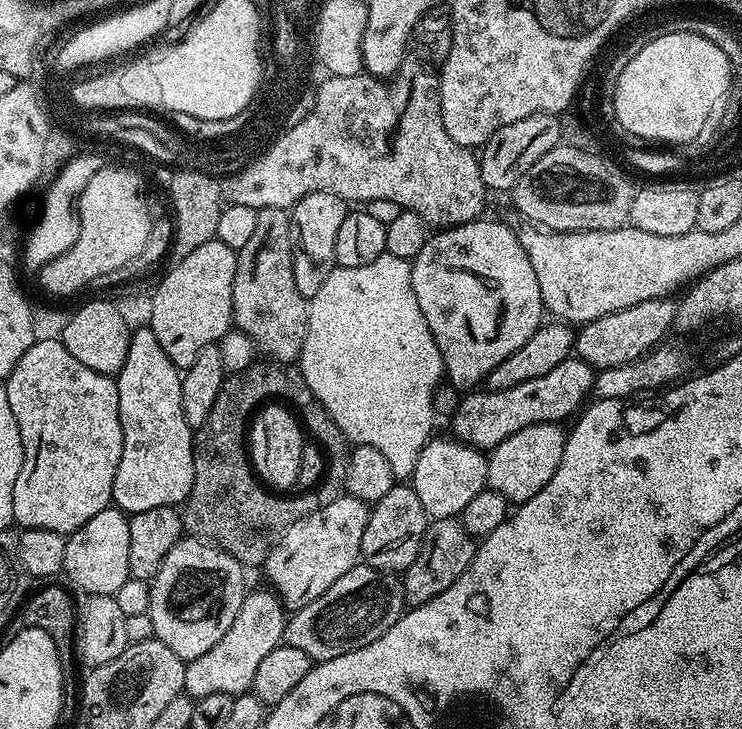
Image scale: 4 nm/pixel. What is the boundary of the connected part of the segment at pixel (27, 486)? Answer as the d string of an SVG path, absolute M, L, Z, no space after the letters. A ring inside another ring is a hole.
M58 338L52 340L37 339L36 343L18 358L18 366L8 375L3 385L6 390L6 398L10 398L10 410L14 410L14 422L18 422L18 430L22 434L22 450L24 461L22 470L18 474L18 482L14 482L14 518L21 529L37 528L38 530L54 530L71 534L77 532L94 514L102 514L112 504L112 491L114 490L114 474L118 474L118 458L122 458L122 422L118 414L118 386L115 379L106 374L98 374L98 370L90 370L90 366L82 366L70 350Z

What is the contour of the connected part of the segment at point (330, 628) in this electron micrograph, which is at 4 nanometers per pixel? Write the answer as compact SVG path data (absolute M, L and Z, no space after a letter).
M361 562L346 570L346 574L342 574L342 578L338 578L338 582L330 586L330 590L314 598L314 602L295 609L287 617L284 640L290 646L294 646L294 650L302 650L302 654L306 654L314 662L338 658L342 654L350 654L350 650L370 646L374 638L382 638L382 634L386 634L386 630L390 630L390 626L394 626L394 622L398 622L398 618L404 615L405 611L404 586L401 577L390 572L379 572Z

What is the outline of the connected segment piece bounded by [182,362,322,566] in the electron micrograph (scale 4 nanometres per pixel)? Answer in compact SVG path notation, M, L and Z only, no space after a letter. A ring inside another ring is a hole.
M257 362L245 372L231 373L225 379L222 390L218 390L218 398L214 398L214 406L210 406L210 414L206 414L206 422L202 422L202 426L195 429L192 442L194 482L188 499L182 505L185 533L201 540L207 540L209 544L215 544L223 552L230 553L239 564L245 566L263 565L269 552L272 551L273 544L283 538L286 530L290 530L290 526L294 526L294 522L298 522L306 514L318 510L322 503L321 497L312 496L316 494L277 494L265 487L254 475L246 447L246 433L250 427L248 404L259 405L265 398L283 398L285 401L297 400L300 404L309 404L314 410L320 408L318 398L314 398L310 386L306 386L306 378L300 373L295 363L264 363L268 364Z

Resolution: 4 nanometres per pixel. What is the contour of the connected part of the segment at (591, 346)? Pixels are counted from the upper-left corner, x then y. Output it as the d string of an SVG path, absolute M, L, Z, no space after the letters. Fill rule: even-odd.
M661 298L638 302L638 306L626 306L626 310L618 310L614 314L594 318L575 333L575 355L586 361L593 370L634 362L638 357L657 347L667 337L664 335L668 331L673 331L677 307L675 299Z

